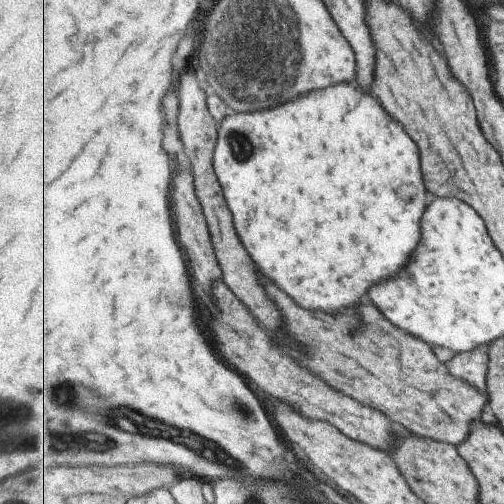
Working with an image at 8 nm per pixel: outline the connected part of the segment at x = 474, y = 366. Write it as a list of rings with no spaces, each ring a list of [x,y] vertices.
[[[487,348],[455,353],[454,358],[445,363],[451,374],[471,383],[481,392],[488,392],[488,366],[490,356]]]

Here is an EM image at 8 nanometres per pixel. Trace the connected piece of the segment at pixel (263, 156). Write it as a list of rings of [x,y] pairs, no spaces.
[[[341,83],[325,89],[313,89],[313,94],[305,94],[305,98],[295,98],[293,102],[275,106],[271,110],[257,110],[249,114],[228,114],[219,124],[218,141],[214,152],[214,167],[225,190],[225,198],[229,208],[233,210],[237,232],[245,242],[245,248],[261,268],[265,276],[269,276],[281,290],[285,290],[291,298],[295,298],[307,310],[323,310],[323,312],[341,312],[361,302],[361,296],[371,288],[371,284],[379,280],[388,281],[408,268],[423,238],[421,218],[427,208],[427,188],[421,172],[421,156],[415,140],[405,132],[401,122],[391,118],[381,102],[369,92],[361,90],[357,84]]]

